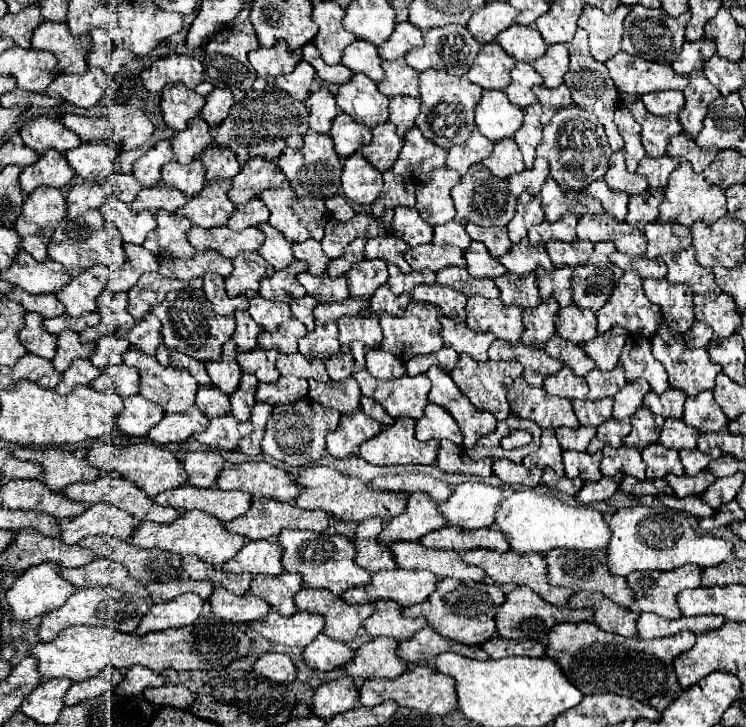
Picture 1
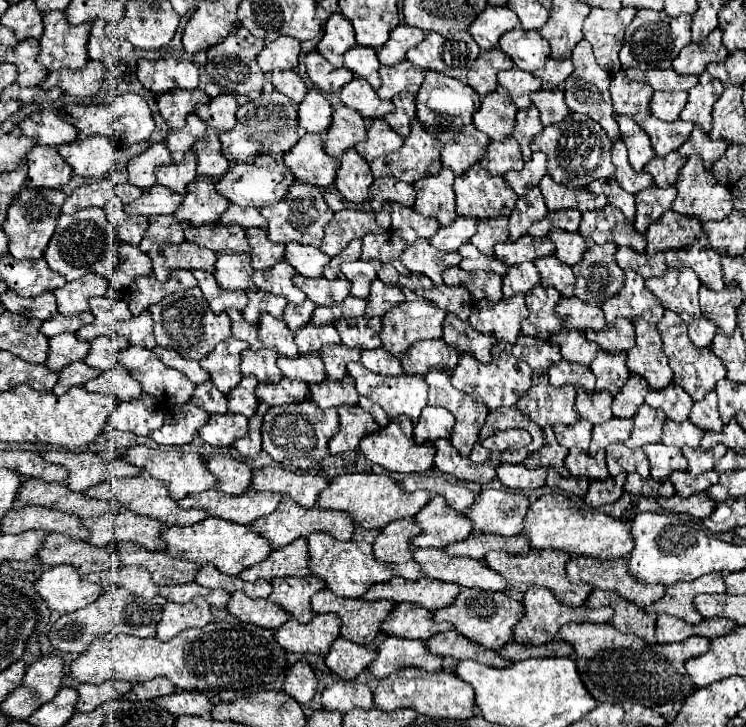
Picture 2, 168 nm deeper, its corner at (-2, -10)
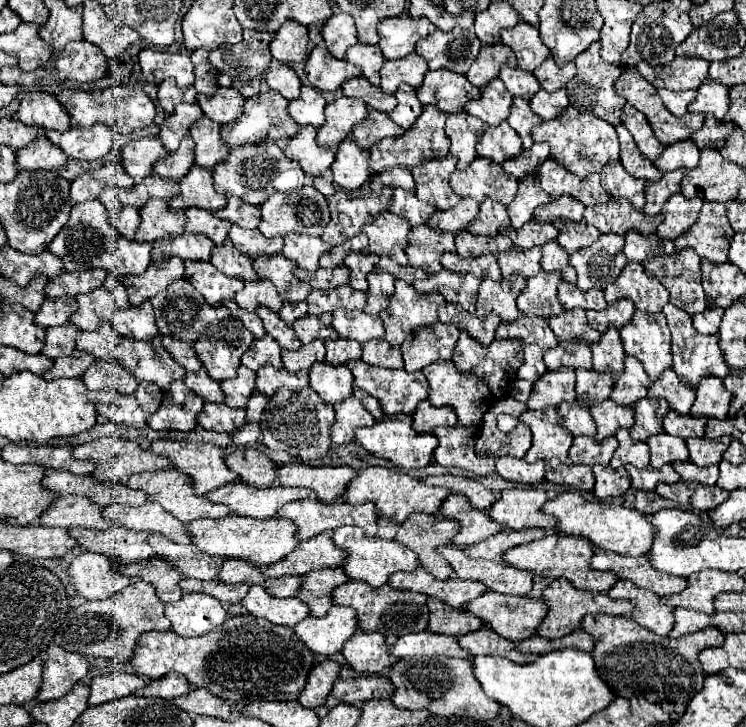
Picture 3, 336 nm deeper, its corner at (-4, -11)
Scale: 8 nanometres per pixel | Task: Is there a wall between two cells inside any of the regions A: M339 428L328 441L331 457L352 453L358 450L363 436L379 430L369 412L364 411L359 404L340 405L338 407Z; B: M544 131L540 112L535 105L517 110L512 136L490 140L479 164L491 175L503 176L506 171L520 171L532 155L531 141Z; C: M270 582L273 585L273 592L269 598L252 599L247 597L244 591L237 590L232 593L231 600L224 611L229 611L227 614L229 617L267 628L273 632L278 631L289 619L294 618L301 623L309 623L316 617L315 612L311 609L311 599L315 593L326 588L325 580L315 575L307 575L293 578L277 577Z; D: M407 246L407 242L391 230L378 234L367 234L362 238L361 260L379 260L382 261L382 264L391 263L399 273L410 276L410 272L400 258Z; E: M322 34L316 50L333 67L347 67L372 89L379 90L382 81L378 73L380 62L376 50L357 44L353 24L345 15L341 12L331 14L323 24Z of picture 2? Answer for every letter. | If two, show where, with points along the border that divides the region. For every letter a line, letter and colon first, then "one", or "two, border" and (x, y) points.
A: one
B: two, border (513, 136), (519, 148), (525, 160)
C: two, border (268, 598), (276, 602), (292, 617)
D: one
E: two, border (357, 44), (344, 54), (344, 66)

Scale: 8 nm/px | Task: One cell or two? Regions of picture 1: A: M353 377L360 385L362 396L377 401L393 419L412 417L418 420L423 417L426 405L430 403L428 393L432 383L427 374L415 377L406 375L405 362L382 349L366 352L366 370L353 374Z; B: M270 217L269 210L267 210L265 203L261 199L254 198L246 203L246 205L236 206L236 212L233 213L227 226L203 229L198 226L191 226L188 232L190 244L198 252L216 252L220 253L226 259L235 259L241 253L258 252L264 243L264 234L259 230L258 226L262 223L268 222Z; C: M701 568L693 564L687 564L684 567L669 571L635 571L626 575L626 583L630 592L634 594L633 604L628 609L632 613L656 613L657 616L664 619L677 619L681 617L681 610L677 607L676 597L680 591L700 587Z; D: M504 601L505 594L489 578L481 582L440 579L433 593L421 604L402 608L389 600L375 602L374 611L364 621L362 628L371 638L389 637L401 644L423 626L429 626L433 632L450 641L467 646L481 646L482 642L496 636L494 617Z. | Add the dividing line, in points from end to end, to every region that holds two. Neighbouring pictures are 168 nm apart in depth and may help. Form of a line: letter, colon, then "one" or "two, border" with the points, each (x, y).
A: two, border (365, 370), (381, 380), (396, 379), (399, 376), (405, 375)
B: two, border (225, 226), (238, 231), (249, 226), (257, 227)
C: one
D: two, border (402, 608), (400, 613), (403, 616), (420, 617), (426, 625)

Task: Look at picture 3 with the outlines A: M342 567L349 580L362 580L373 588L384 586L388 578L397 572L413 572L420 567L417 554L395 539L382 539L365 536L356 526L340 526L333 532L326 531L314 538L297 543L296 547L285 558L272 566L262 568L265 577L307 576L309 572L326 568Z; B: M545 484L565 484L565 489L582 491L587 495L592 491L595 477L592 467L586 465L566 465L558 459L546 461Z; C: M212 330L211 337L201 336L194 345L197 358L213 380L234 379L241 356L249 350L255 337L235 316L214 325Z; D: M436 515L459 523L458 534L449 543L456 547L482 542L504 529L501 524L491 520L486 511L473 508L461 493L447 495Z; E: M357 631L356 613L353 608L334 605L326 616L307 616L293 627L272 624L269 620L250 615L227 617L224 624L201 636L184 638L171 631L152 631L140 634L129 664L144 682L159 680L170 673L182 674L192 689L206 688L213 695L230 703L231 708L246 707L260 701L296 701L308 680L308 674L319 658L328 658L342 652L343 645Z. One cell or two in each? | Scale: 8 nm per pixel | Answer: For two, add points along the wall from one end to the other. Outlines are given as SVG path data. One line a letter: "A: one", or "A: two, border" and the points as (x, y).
A: two, border (333, 532), (331, 534), (332, 543), (345, 555), (342, 566)
B: one
C: one
D: one
E: two, border (292, 627), (294, 634), (318, 658)

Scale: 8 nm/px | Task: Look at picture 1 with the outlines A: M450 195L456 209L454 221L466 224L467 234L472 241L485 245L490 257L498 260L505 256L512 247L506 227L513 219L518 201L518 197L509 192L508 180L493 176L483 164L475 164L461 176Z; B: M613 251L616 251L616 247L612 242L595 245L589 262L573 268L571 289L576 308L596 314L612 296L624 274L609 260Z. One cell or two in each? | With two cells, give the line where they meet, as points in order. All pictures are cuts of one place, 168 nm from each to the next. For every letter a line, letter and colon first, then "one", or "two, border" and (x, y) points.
A: two, border (466, 224), (474, 223), (481, 227), (505, 228)
B: one

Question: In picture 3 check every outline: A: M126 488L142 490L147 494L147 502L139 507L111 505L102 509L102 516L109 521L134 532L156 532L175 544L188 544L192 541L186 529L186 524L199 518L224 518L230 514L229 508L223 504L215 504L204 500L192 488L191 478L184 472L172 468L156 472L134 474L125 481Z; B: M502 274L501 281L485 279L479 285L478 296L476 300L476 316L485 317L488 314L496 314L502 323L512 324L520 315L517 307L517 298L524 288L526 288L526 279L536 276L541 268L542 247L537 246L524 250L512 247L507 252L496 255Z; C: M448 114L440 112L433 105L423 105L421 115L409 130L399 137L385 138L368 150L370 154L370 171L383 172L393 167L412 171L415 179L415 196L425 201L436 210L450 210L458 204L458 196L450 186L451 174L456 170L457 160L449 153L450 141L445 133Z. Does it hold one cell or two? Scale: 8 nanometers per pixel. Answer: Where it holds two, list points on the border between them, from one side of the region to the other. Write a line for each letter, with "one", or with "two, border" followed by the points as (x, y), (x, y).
A: two, border (148, 501), (156, 501), (185, 524)
B: two, border (502, 279), (508, 279), (514, 273), (519, 273), (525, 279)
C: two, border (448, 152), (444, 157), (427, 160), (424, 163), (418, 164), (412, 171)

